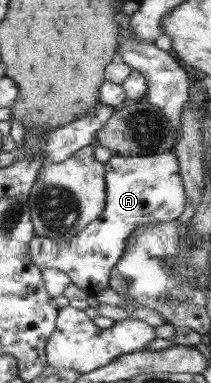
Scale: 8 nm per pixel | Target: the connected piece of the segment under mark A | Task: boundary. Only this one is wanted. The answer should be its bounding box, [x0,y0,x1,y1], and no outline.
[29,151,186,296]

